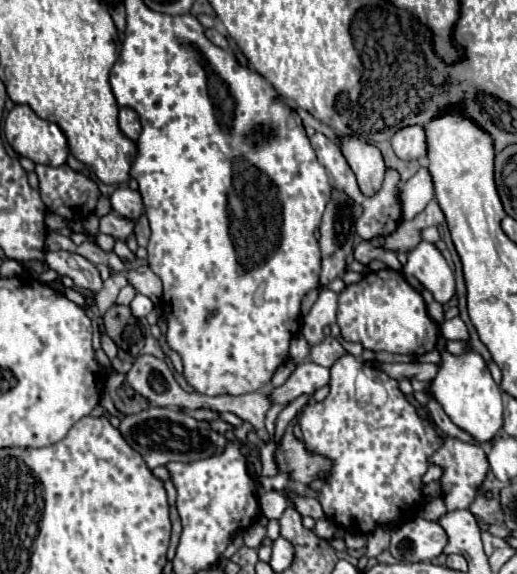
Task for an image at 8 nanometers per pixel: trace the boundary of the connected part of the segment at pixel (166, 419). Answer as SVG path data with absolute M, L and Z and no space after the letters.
M149 407L141 413L123 417L119 433L143 457L149 469L167 465L171 461L191 461L211 457L215 453L221 453L223 445L227 443L227 439L217 431L213 431L207 421L195 421L179 409L163 409L163 407Z

